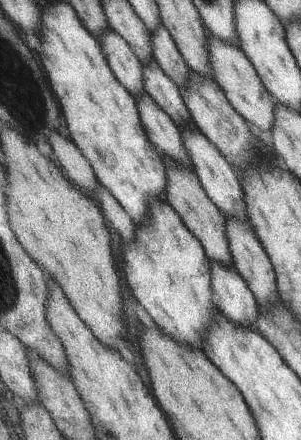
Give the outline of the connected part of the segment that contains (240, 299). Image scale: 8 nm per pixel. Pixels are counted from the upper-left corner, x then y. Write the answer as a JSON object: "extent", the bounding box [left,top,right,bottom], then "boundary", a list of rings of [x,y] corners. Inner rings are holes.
{"extent":[210,261,258,327],"boundary":[[[210,261],[212,300],[217,311],[221,312],[228,320],[242,326],[254,327],[254,321],[258,314],[258,303],[249,289],[247,282],[234,266],[226,266]]]}

